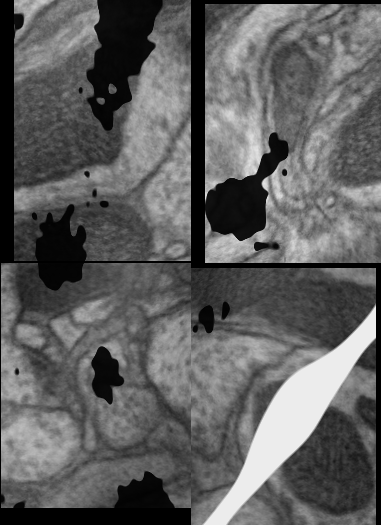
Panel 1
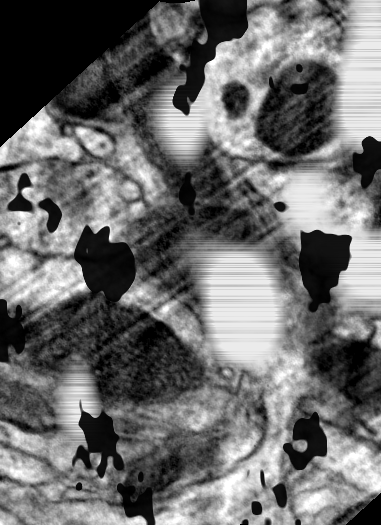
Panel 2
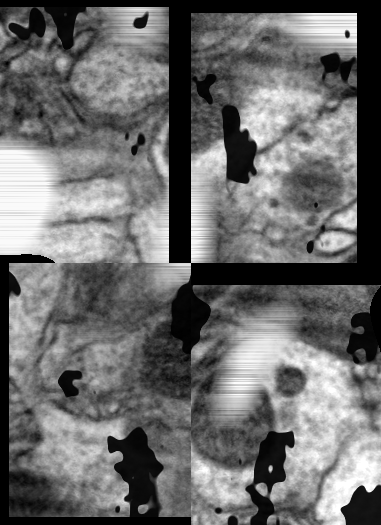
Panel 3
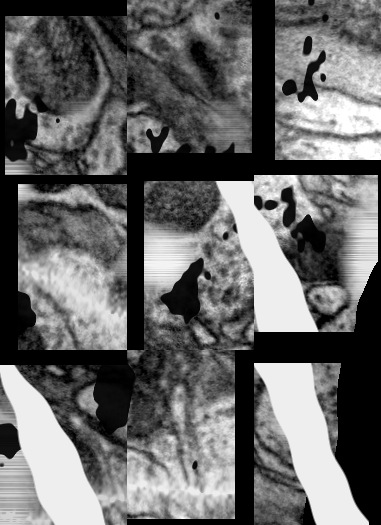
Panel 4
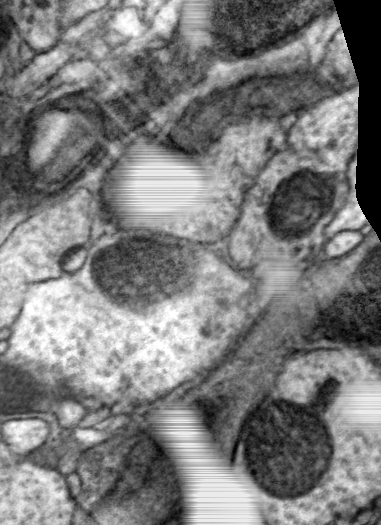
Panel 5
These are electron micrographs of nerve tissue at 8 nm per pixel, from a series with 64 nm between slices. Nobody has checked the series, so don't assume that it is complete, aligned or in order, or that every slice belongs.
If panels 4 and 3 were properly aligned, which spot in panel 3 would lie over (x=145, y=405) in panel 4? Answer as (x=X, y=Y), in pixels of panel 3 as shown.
(x=95, y=299)

